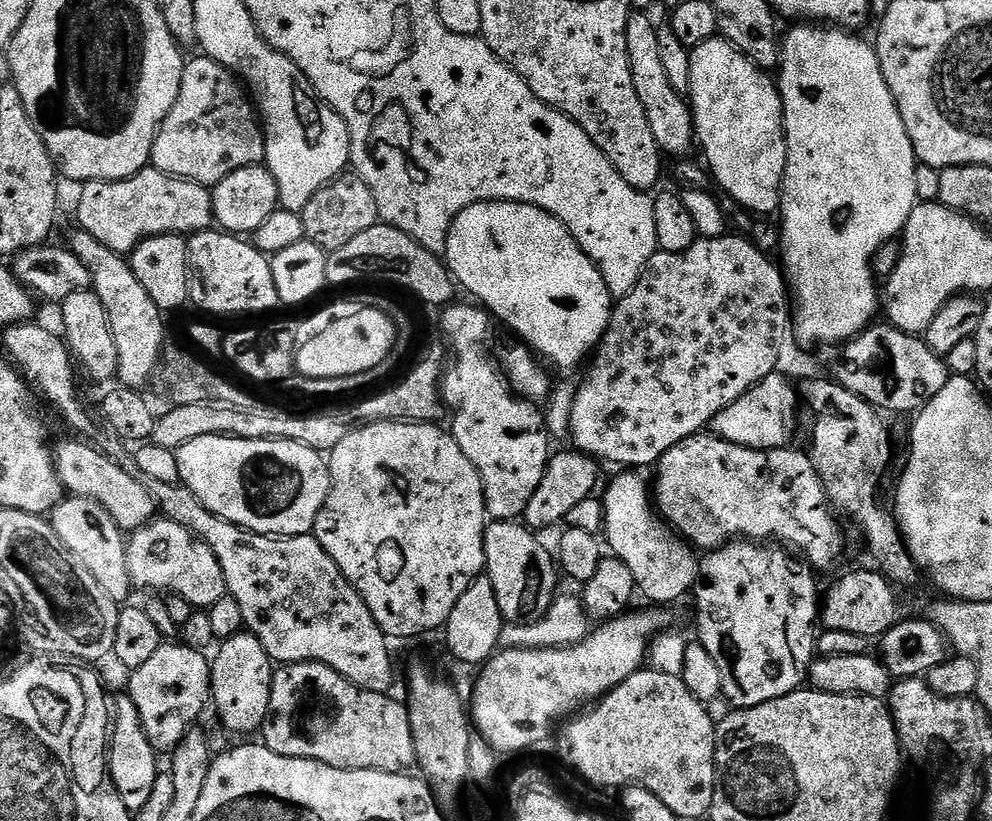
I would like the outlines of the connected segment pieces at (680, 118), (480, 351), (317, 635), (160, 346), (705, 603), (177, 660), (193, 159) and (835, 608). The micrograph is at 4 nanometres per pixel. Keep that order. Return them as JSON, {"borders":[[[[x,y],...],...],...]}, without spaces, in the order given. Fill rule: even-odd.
{"borders":[[[[644,10],[633,11],[626,26],[626,50],[630,58],[630,74],[634,78],[634,90],[638,90],[638,102],[646,110],[646,122],[650,122],[650,134],[658,142],[661,153],[684,158],[696,140],[696,126],[689,101],[670,86],[666,70],[662,66],[662,46],[658,42],[658,24]]],[[[453,302],[443,309],[440,316],[440,328],[448,339],[447,351],[452,351],[447,361],[440,382],[440,395],[443,403],[448,404],[456,413],[452,416],[450,431],[462,446],[462,454],[470,460],[480,475],[484,491],[484,510],[493,521],[519,521],[523,517],[530,498],[534,498],[534,490],[538,490],[538,482],[542,482],[544,472],[548,469],[550,437],[545,428],[544,413],[533,401],[521,400],[508,386],[497,361],[488,357],[488,320],[490,316],[483,307],[475,303],[459,304]]],[[[147,481],[148,493],[150,498],[158,509],[159,515],[165,520],[173,520],[178,522],[178,526],[186,526],[186,530],[193,532],[198,538],[202,538],[206,542],[206,546],[210,546],[210,550],[214,550],[214,554],[218,558],[218,566],[222,566],[222,578],[228,587],[227,595],[234,598],[234,602],[238,602],[238,606],[242,609],[242,622],[244,628],[251,632],[254,638],[258,638],[258,642],[262,642],[262,650],[266,650],[266,654],[277,665],[301,664],[304,660],[317,660],[320,664],[325,664],[333,668],[338,674],[342,674],[342,678],[346,678],[354,686],[358,686],[362,690],[370,690],[371,692],[391,693],[392,688],[392,656],[388,653],[389,637],[378,626],[378,622],[370,614],[370,610],[366,606],[366,602],[362,602],[362,598],[350,586],[350,582],[342,574],[342,570],[338,570],[338,566],[334,562],[334,558],[330,558],[330,554],[326,554],[326,550],[316,540],[315,535],[307,536],[259,536],[257,532],[246,532],[243,528],[236,524],[226,522],[222,518],[218,518],[210,510],[206,510],[206,506],[202,506],[202,502],[198,502],[198,498],[184,487],[183,484],[171,484],[170,482],[154,482]]],[[[83,230],[76,233],[66,241],[68,251],[81,260],[86,270],[92,274],[92,288],[96,297],[108,315],[110,334],[114,334],[114,350],[116,351],[115,379],[125,388],[137,390],[147,389],[152,375],[157,375],[162,364],[162,353],[166,343],[164,337],[164,320],[160,308],[146,294],[146,286],[138,282],[132,272],[132,265],[121,253],[106,250],[94,234],[86,234]],[[164,319],[164,320],[163,320]]],[[[741,538],[723,548],[705,551],[698,560],[698,583],[694,589],[698,642],[718,666],[723,699],[728,699],[733,709],[762,706],[762,702],[797,691],[803,685],[800,683],[808,680],[808,669],[817,655],[817,573],[791,551],[772,547],[780,546],[761,546]]],[[[164,642],[143,666],[131,669],[126,695],[138,708],[142,730],[150,738],[157,753],[168,754],[177,748],[188,732],[193,731],[196,719],[209,707],[214,691],[214,669],[201,649],[182,642]]],[[[209,56],[197,57],[185,63],[178,98],[154,138],[150,164],[162,174],[215,186],[234,170],[264,164],[266,141],[258,113],[241,81]]],[[[869,569],[856,570],[846,575],[829,590],[820,612],[826,630],[846,630],[850,634],[879,638],[897,623],[898,602],[893,585],[878,570]]]]}

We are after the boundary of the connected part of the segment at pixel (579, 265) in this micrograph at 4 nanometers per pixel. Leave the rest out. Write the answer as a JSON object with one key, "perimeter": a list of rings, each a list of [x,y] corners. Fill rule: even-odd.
{"perimeter":[[[491,200],[470,206],[454,218],[454,222],[448,231],[448,246],[446,249],[446,267],[452,274],[452,279],[461,289],[469,292],[473,301],[479,302],[493,317],[496,316],[513,332],[516,336],[521,336],[523,343],[531,348],[537,357],[543,358],[549,365],[567,370],[572,367],[581,367],[584,364],[584,356],[593,351],[599,345],[600,339],[604,337],[604,332],[608,328],[608,323],[612,317],[614,298],[606,286],[606,282],[600,273],[600,267],[591,260],[585,252],[578,246],[578,242],[570,234],[570,230],[558,218],[554,218],[546,210],[538,206],[529,204],[519,204],[509,200]]]}

